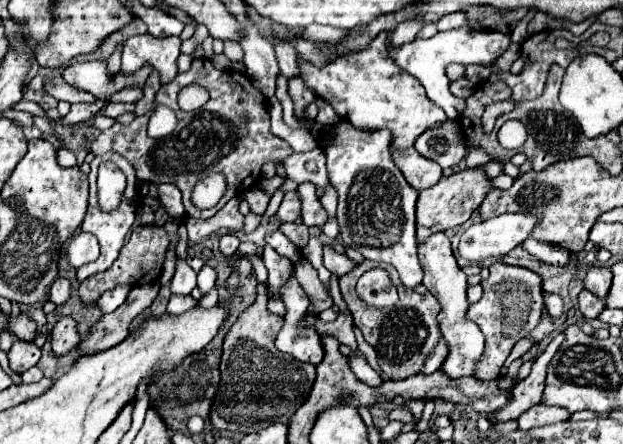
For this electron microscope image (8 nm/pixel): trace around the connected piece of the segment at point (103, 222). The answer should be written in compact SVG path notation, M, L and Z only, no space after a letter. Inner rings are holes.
M110 152L110 154L104 154L104 156L96 156L96 158L90 162L90 166L92 166L92 170L90 170L90 174L88 174L88 180L90 180L90 198L88 198L88 212L86 212L86 218L84 218L84 222L82 222L82 230L84 230L84 232L92 232L92 234L98 238L98 242L100 242L100 258L78 268L78 274L76 274L76 276L78 276L80 282L86 280L88 276L92 276L92 274L96 274L96 272L106 270L106 268L112 266L112 262L118 258L118 252L120 252L120 248L124 246L124 238L126 238L126 234L130 232L130 228L132 228L132 224L134 224L134 220L136 220L136 214L138 214L138 204L132 202L132 198L138 196L138 188L136 188L138 180L136 180L136 172L134 172L132 164L130 164L126 158L122 158L120 154ZM102 162L114 162L114 164L124 172L124 176L126 176L126 180L128 180L128 186L126 186L122 204L120 204L114 212L102 212L102 210L98 208L96 172L98 172L98 166L100 166Z

